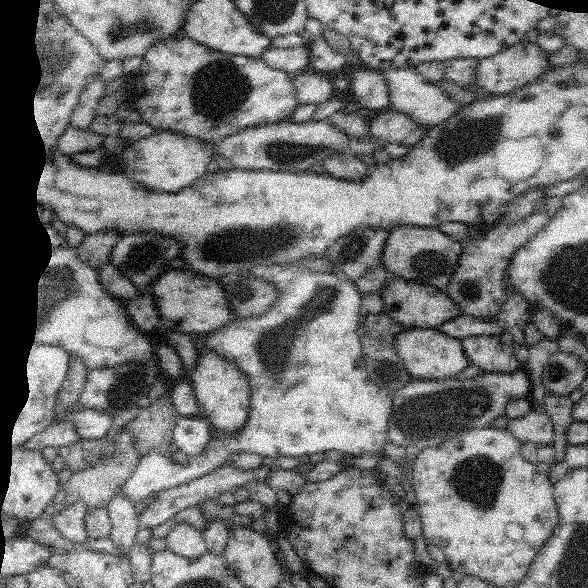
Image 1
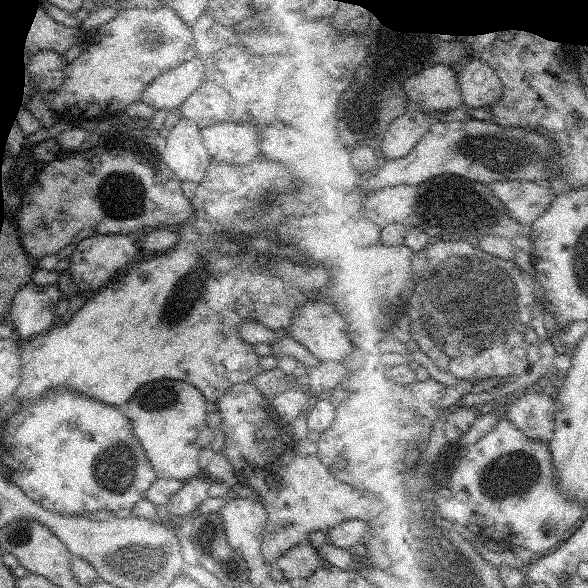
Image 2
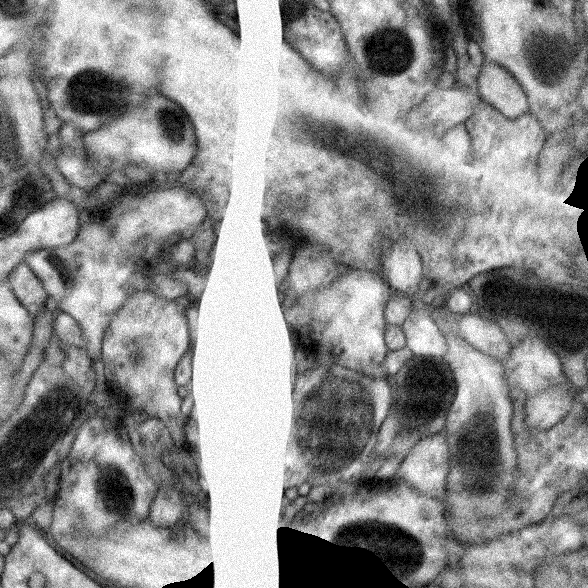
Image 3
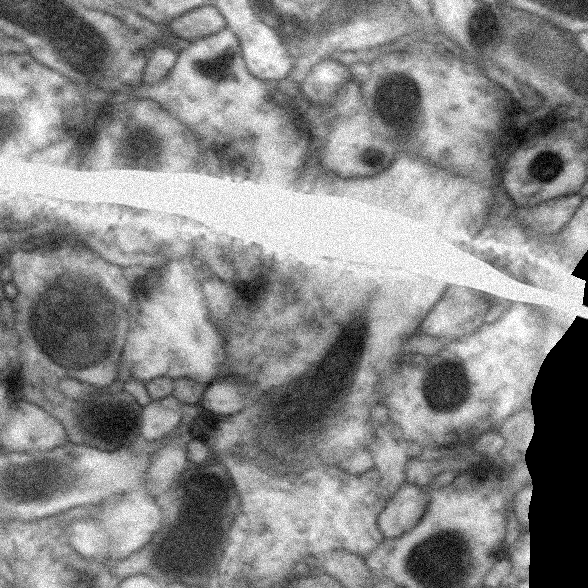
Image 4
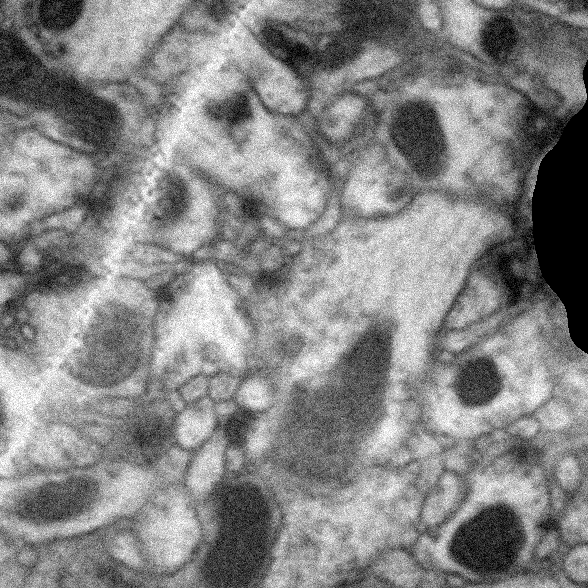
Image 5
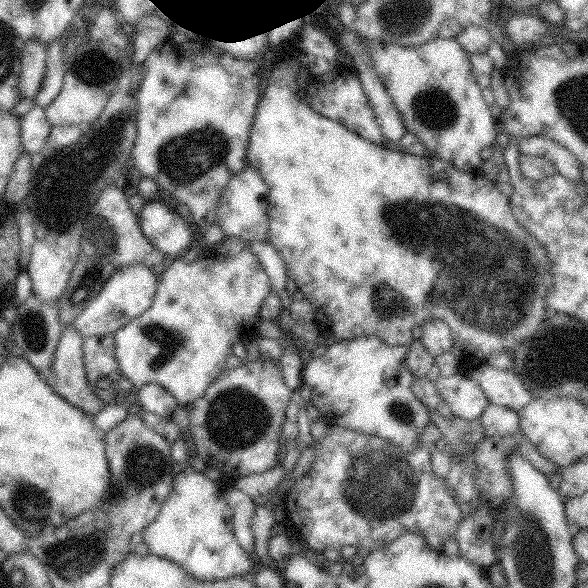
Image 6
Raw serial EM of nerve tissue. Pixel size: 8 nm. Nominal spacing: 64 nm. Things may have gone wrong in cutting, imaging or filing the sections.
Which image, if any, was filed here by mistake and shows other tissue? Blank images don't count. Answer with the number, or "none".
1

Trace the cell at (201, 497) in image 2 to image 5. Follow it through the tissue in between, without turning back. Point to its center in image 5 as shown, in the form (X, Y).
(336, 122)

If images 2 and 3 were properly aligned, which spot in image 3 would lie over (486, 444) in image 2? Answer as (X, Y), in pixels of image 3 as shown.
(137, 464)

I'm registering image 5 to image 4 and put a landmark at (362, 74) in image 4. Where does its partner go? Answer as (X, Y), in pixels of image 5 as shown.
(377, 102)

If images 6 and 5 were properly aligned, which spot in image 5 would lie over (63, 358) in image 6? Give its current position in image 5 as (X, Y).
(209, 39)

